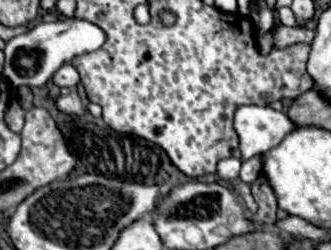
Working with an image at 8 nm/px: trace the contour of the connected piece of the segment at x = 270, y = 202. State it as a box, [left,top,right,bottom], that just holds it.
[251,174,277,224]

